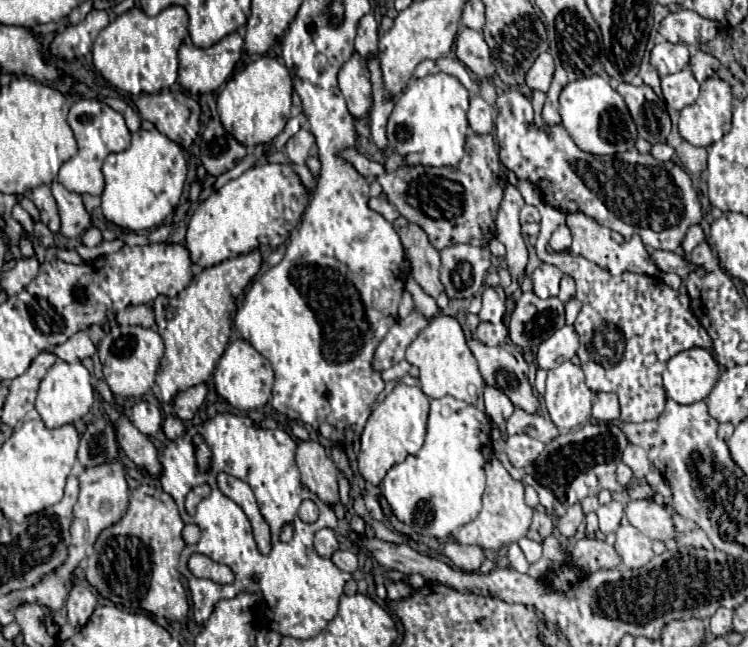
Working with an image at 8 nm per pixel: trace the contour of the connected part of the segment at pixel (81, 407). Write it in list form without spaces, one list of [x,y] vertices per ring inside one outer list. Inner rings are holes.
[[[56,362],[40,382],[36,410],[48,428],[58,428],[82,420],[90,412],[92,402],[94,402],[94,388],[92,388],[90,372],[80,362],[72,362],[72,364]]]

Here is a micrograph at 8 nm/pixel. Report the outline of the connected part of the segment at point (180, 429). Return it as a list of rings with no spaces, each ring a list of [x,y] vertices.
[[[168,416],[168,418],[162,422],[162,430],[164,430],[166,438],[174,440],[174,438],[178,438],[178,436],[184,434],[184,424],[182,424],[182,420],[176,418],[176,416]]]

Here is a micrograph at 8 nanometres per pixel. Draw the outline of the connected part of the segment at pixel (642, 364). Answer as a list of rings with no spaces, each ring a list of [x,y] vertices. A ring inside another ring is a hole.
[[[536,252],[543,263],[558,266],[576,282],[582,310],[574,322],[580,336],[578,358],[592,392],[614,392],[620,400],[620,422],[646,422],[664,412],[662,372],[666,362],[688,348],[712,348],[712,338],[692,314],[688,294],[666,286],[660,278],[624,272],[612,276],[594,262],[570,252]]]

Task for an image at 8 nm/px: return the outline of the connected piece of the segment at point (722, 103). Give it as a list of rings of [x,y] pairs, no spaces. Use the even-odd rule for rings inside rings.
[[[714,74],[700,86],[698,100],[680,112],[678,130],[680,130],[680,136],[684,140],[688,140],[692,146],[706,148],[706,146],[718,142],[726,132],[730,132],[730,122],[732,122],[732,90],[724,80],[720,80]]]

